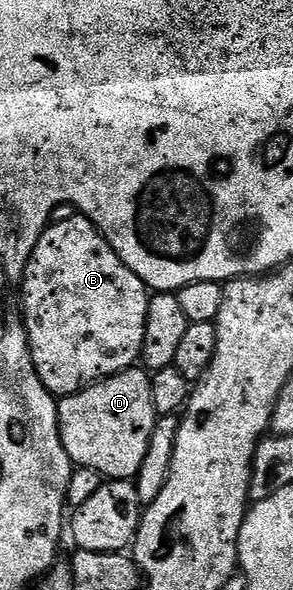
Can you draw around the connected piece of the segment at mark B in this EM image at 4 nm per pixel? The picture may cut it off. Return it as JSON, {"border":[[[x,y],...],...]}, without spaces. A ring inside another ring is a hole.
{"border":[[[73,216],[74,218],[62,218],[51,221],[38,237],[36,248],[30,253],[30,261],[26,264],[26,276],[20,283],[22,289],[22,306],[20,313],[26,323],[26,336],[30,341],[30,355],[34,361],[36,372],[40,376],[42,383],[50,389],[50,393],[55,396],[65,396],[80,390],[91,382],[101,382],[103,378],[110,378],[113,374],[118,374],[121,370],[129,370],[141,359],[142,345],[144,344],[144,328],[148,320],[148,304],[150,303],[151,291],[116,256],[116,252],[108,244],[108,240],[93,226],[89,218]]]}

